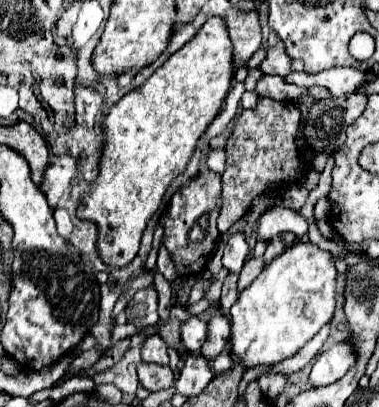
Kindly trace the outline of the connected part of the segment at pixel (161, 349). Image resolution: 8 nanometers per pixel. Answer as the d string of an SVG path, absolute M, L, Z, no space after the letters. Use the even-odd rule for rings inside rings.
M149 336L147 342L143 344L143 350L141 350L143 362L153 362L153 364L167 366L169 364L167 350L169 350L169 346L161 340L161 336Z

